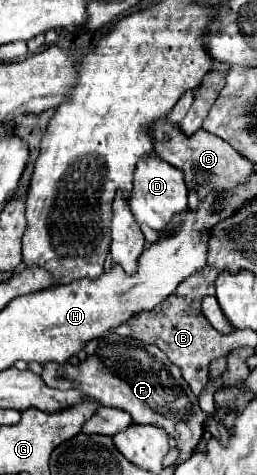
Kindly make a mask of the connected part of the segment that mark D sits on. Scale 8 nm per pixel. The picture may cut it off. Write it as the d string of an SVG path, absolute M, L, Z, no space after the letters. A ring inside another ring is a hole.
M157 155L143 157L135 167L129 205L139 225L149 225L155 231L163 231L175 213L183 213L187 209L187 185L183 179L183 171L175 169L173 165L159 159Z

